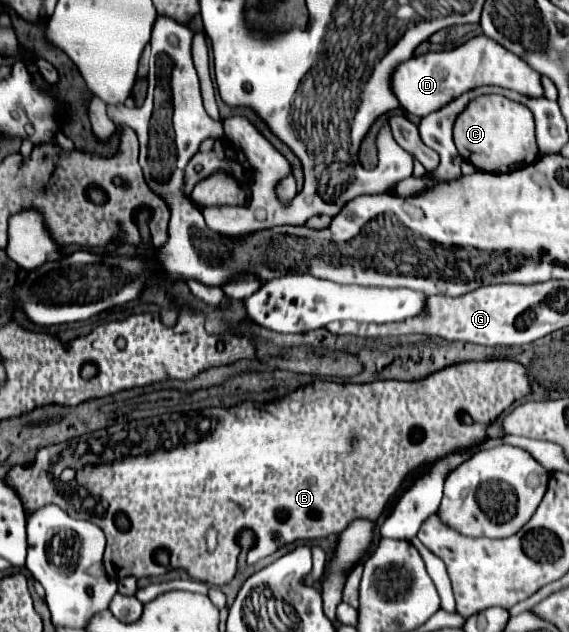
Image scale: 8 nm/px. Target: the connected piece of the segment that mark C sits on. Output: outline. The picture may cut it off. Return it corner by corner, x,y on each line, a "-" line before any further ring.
485,94
471,100
455,118
453,140
463,160
485,172
511,172
523,168
533,164
539,152
531,110
501,94

